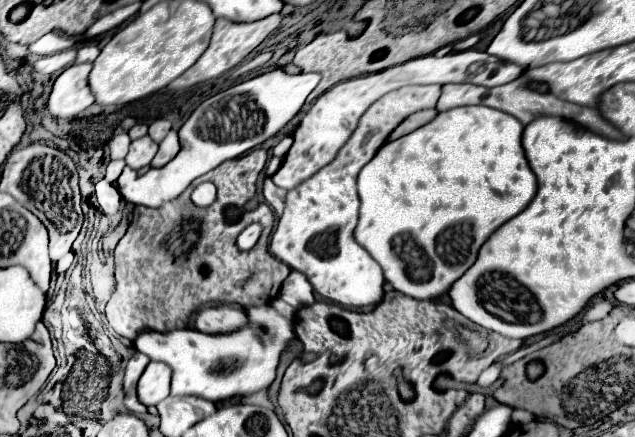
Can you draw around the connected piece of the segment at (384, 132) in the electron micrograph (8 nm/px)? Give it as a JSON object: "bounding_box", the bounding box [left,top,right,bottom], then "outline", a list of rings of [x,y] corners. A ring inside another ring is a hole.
{"bounding_box":[270,84,440,308],"outline":[[[438,84],[432,86],[404,86],[388,92],[374,102],[358,122],[358,128],[350,140],[342,146],[338,156],[318,170],[312,178],[300,186],[288,190],[284,214],[270,240],[270,252],[292,270],[306,274],[312,288],[326,300],[332,300],[346,308],[358,308],[378,304],[384,296],[384,276],[380,264],[354,240],[354,228],[358,220],[358,192],[356,176],[366,162],[386,142],[390,132],[412,112],[434,108],[440,98]]]}

